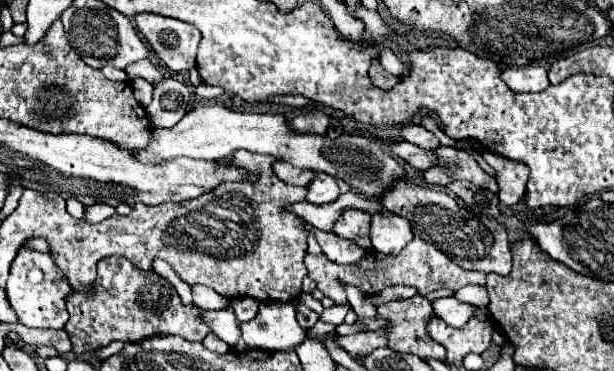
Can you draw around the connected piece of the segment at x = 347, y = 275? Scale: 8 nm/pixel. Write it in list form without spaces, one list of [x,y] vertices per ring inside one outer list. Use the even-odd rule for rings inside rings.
[[[414,238],[410,244],[404,246],[404,250],[398,256],[384,256],[376,250],[368,250],[366,256],[354,264],[336,264],[330,262],[326,258],[326,254],[314,256],[308,254],[304,256],[304,264],[308,270],[308,276],[316,282],[318,290],[332,298],[336,304],[346,304],[346,292],[344,286],[352,284],[358,290],[362,290],[368,296],[374,296],[378,292],[382,292],[386,286],[394,286],[394,284],[406,284],[406,286],[414,286],[422,296],[426,296],[428,292],[434,292],[438,288],[452,288],[452,290],[460,290],[466,284],[484,284],[486,282],[486,274],[484,272],[476,272],[476,270],[464,270],[460,268],[456,262],[452,262],[446,254],[442,254],[436,246],[424,242],[422,238]]]

